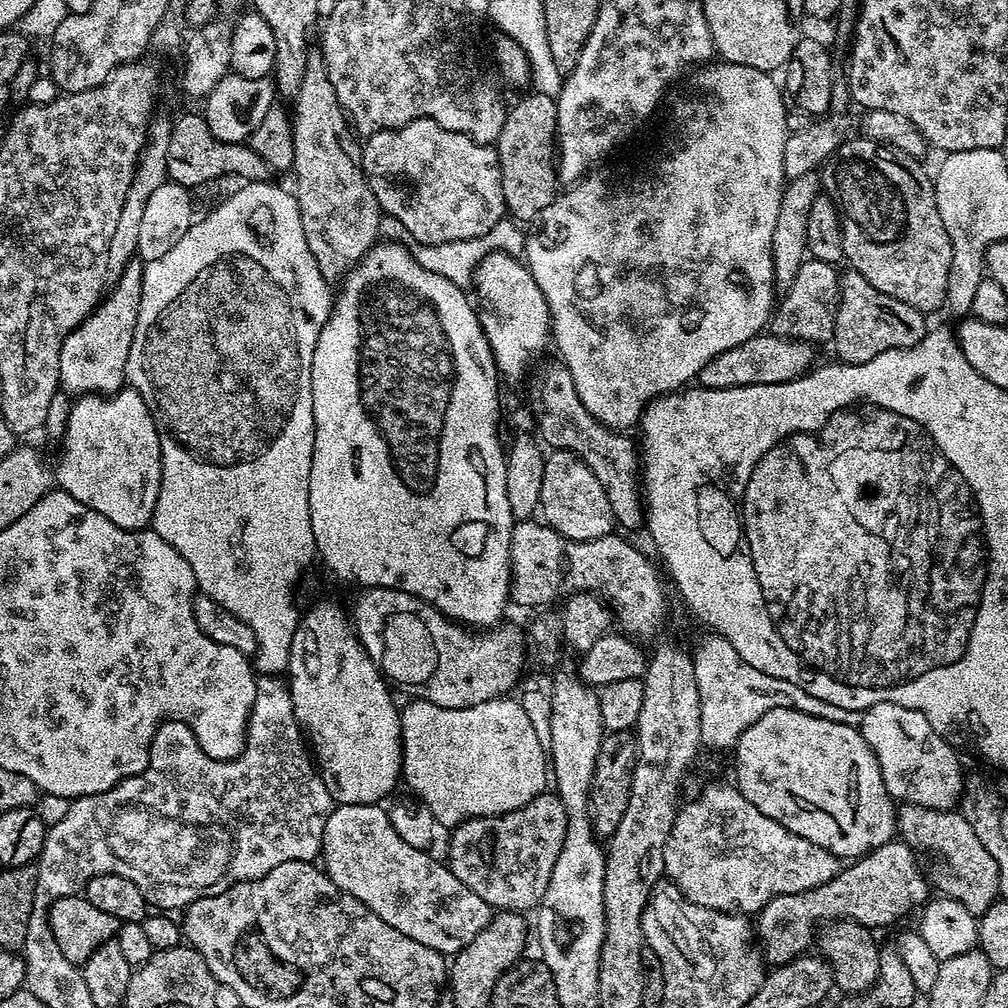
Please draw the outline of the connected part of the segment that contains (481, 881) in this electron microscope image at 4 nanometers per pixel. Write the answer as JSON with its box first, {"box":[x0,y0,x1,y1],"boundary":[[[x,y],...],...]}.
{"box":[446,790,566,914],"boundary":[[[545,790],[520,809],[496,816],[470,817],[451,829],[449,836],[452,837],[448,840],[446,863],[458,882],[470,886],[470,890],[493,910],[528,914],[539,908],[542,894],[546,894],[546,886],[550,886],[550,874],[554,874],[554,862],[558,862],[558,854],[562,854],[562,842],[566,838],[566,806],[562,806],[555,791]]]}

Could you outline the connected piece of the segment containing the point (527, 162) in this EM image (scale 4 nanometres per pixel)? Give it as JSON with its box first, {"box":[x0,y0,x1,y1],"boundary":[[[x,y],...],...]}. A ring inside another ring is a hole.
{"box":[495,91,558,222],"boundary":[[[533,91],[509,107],[502,134],[495,149],[500,158],[504,207],[507,215],[517,222],[531,222],[554,202],[558,195],[558,110],[553,97]]]}

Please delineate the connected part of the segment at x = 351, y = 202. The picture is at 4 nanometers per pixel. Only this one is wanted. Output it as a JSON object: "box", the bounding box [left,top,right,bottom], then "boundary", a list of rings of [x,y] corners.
{"box":[291,51,382,282],"boundary":[[[309,51],[306,74],[294,104],[294,162],[291,171],[296,172],[294,195],[300,207],[302,230],[306,230],[306,242],[314,254],[314,262],[318,262],[322,278],[340,282],[377,243],[382,209],[374,190],[368,185],[362,152],[350,117],[338,102],[338,94],[334,94],[328,69],[324,66],[323,51]]]}

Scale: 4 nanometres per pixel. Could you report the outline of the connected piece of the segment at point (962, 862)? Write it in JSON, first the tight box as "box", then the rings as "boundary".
{"box":[896,803,1000,918],"boundary":[[[901,803],[896,810],[896,831],[899,839],[915,848],[917,853],[933,852],[936,861],[932,864],[930,880],[937,893],[962,902],[970,914],[977,918],[1000,896],[998,862],[994,862],[990,850],[978,842],[974,826],[958,810],[934,810],[930,806]]]}

